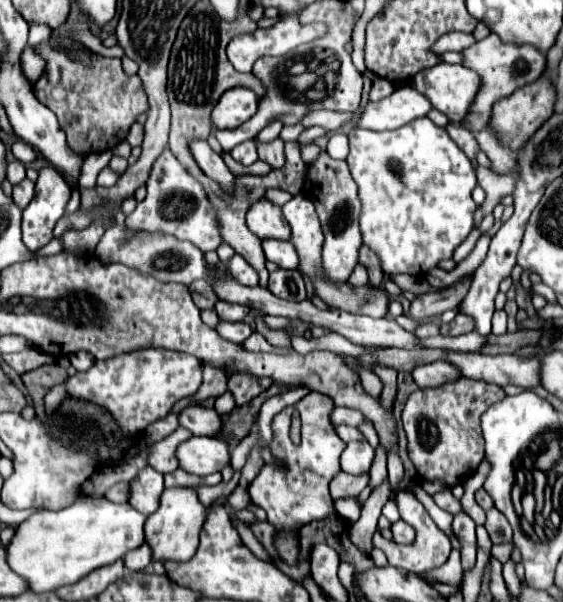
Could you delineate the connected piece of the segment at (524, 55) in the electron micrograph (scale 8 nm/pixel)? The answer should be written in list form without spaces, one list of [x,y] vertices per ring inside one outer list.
[[[489,34],[485,40],[475,42],[473,46],[465,48],[461,54],[463,54],[463,66],[477,72],[481,78],[477,96],[471,102],[471,106],[463,118],[463,126],[467,126],[471,132],[479,132],[485,128],[485,124],[491,118],[491,108],[495,102],[499,102],[501,98],[507,98],[515,90],[535,82],[543,74],[543,68],[545,68],[545,56],[537,48],[533,48],[529,44],[525,44],[525,46],[505,44],[497,38],[497,34]]]

